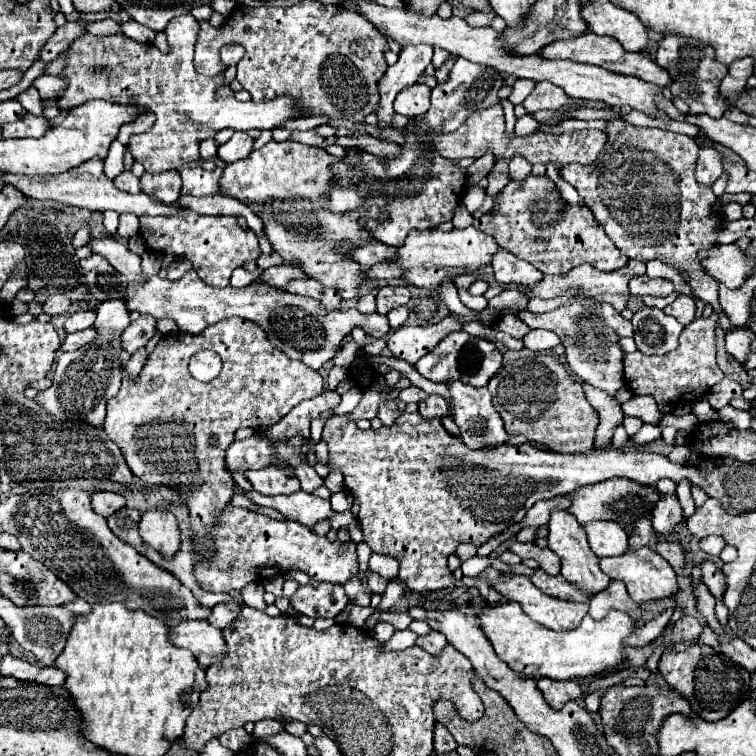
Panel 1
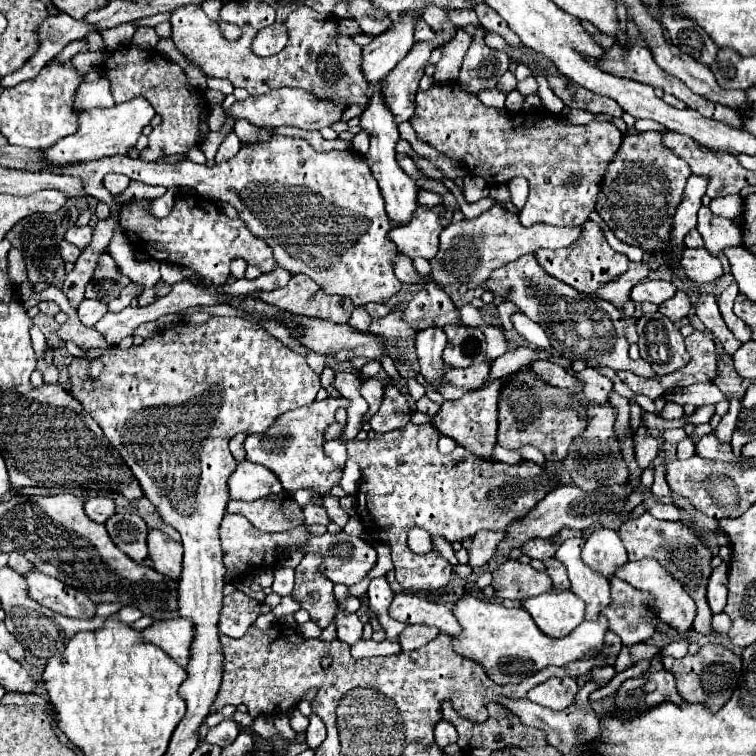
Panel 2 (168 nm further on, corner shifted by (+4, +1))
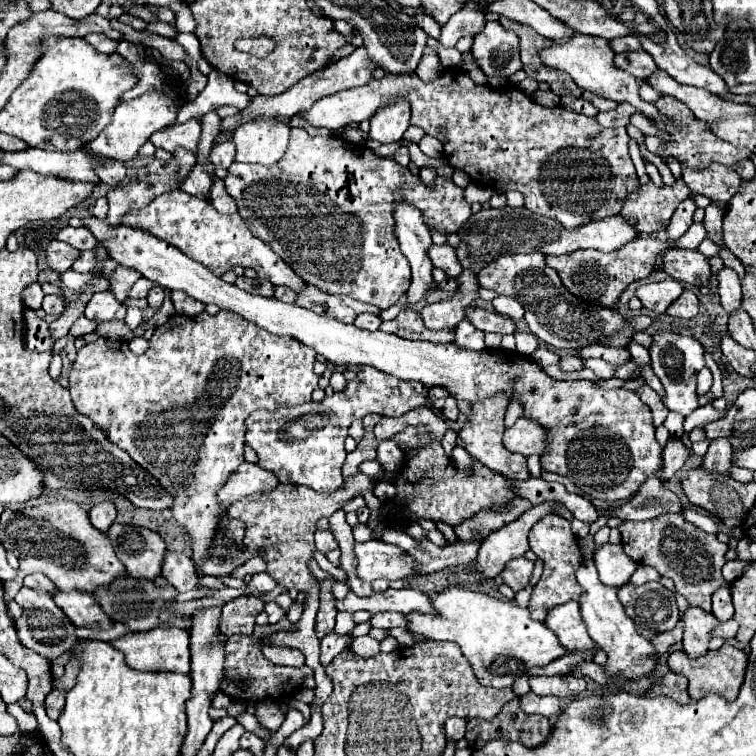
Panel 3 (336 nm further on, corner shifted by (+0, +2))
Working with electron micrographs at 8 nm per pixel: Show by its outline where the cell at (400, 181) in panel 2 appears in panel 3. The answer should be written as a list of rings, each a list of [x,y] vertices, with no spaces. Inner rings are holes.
[[[403,199],[397,201],[393,215],[395,215],[397,241],[401,245],[403,255],[409,259],[411,271],[413,271],[413,281],[409,287],[409,301],[405,305],[405,309],[409,309],[417,301],[423,299],[423,295],[427,293],[433,281],[431,277],[433,263],[431,259],[427,259],[427,247],[431,245],[431,235],[423,221],[421,211],[413,203],[407,203]]]

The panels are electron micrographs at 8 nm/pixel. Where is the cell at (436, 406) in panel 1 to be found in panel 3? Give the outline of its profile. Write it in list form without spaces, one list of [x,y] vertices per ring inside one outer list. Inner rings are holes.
[[[497,393],[497,395],[491,395],[487,399],[479,399],[477,403],[471,403],[471,413],[467,415],[467,421],[463,425],[463,429],[457,433],[459,439],[463,441],[463,447],[465,451],[481,461],[485,467],[489,467],[491,471],[497,471],[501,475],[507,475],[509,479],[515,479],[515,481],[523,481],[529,477],[529,471],[527,471],[527,461],[523,455],[517,455],[517,453],[511,453],[503,447],[501,443],[501,437],[503,437],[503,431],[505,431],[505,411],[507,411],[507,405],[509,405],[509,399],[507,395],[503,393]]]

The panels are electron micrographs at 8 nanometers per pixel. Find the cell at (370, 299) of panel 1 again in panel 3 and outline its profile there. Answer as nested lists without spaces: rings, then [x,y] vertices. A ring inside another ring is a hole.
[[[363,313],[363,315],[359,315],[359,317],[355,319],[355,325],[357,325],[357,327],[363,327],[363,329],[367,329],[367,331],[375,331],[375,329],[379,329],[381,319],[379,319],[379,315]]]

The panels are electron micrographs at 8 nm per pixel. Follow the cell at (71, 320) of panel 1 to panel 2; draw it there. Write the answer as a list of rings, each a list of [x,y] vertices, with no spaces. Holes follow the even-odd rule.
[[[83,300],[83,304],[77,308],[77,312],[79,312],[79,320],[85,326],[93,326],[107,314],[107,304],[103,304],[99,300]]]

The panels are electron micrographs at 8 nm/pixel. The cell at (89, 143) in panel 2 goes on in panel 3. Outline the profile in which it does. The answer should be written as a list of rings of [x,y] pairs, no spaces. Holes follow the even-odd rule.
[[[155,91],[139,95],[131,101],[121,101],[113,111],[111,123],[91,143],[85,143],[85,147],[97,155],[103,155],[103,157],[109,157],[115,161],[131,161],[133,157],[137,157],[137,151],[149,141],[149,137],[155,131],[159,131],[175,121],[177,107],[179,107],[179,103],[175,103],[173,99],[169,99],[165,95],[159,95]]]

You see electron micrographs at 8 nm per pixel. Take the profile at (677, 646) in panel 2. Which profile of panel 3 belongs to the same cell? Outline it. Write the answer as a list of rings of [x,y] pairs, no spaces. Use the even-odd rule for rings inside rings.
[[[729,619],[729,621],[723,621],[723,623],[719,623],[719,625],[717,625],[717,629],[713,631],[713,635],[715,635],[715,637],[729,639],[729,637],[733,637],[733,635],[735,635],[737,627],[739,627],[739,625],[737,625],[733,619]]]

